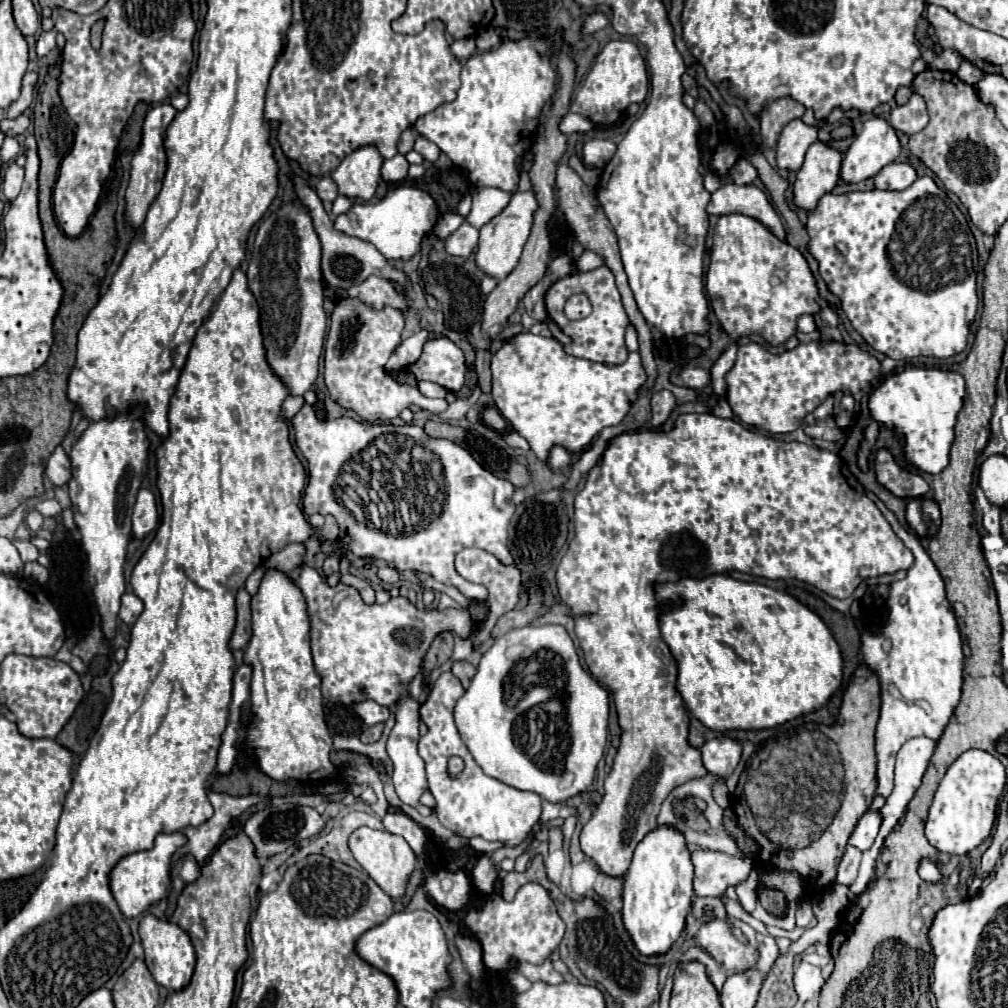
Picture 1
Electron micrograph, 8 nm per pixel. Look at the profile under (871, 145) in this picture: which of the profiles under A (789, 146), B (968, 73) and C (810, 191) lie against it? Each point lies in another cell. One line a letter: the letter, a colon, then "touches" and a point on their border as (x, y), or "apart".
A: apart
B: apart
C: touches (840, 167)

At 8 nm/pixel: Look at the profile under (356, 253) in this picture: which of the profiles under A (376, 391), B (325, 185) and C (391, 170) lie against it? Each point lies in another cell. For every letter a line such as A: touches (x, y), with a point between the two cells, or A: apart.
A: touches (333, 307)
B: touches (317, 195)
C: apart

